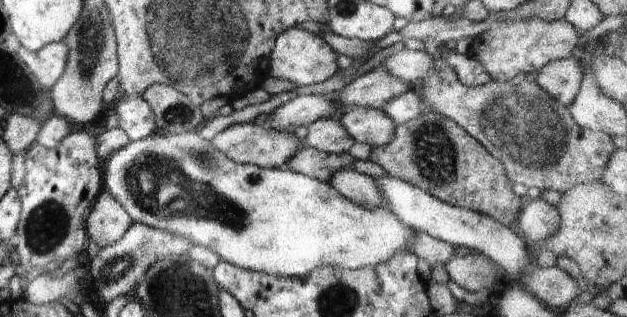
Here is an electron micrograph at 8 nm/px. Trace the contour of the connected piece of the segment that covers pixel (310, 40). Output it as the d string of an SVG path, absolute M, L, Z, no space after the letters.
M290 27L276 37L270 55L269 76L279 80L289 80L298 85L315 85L328 80L338 73L338 55L321 35L312 34L301 28Z

